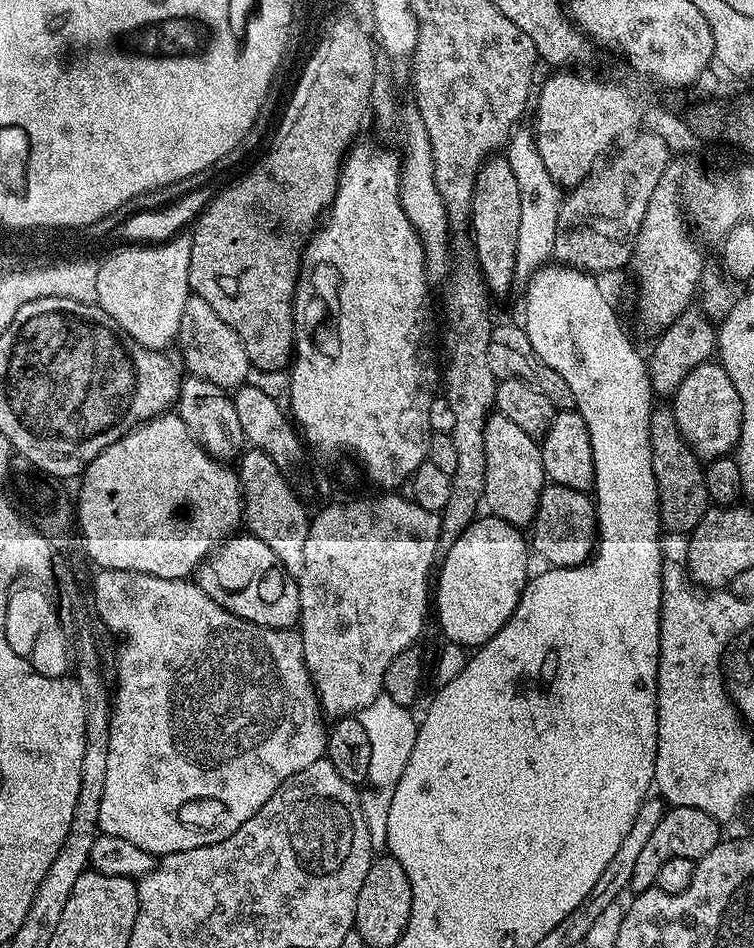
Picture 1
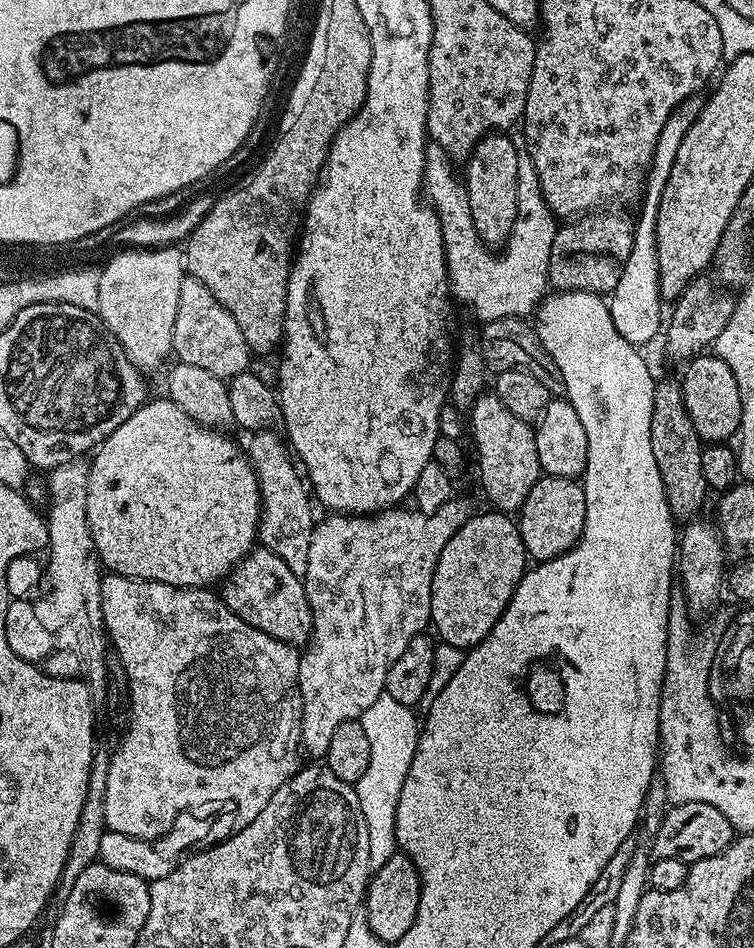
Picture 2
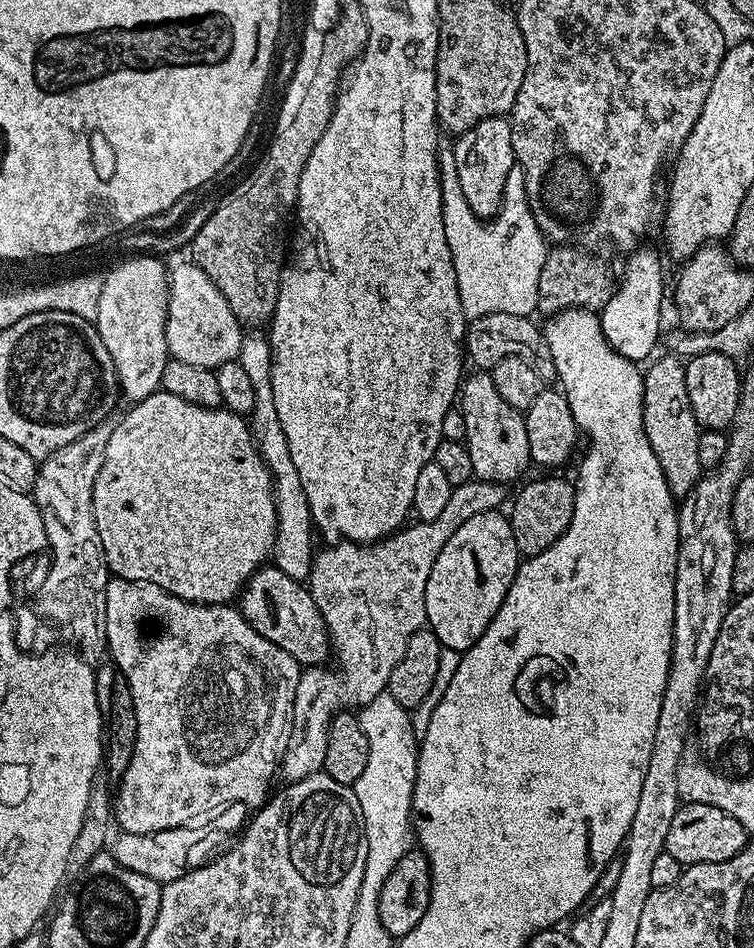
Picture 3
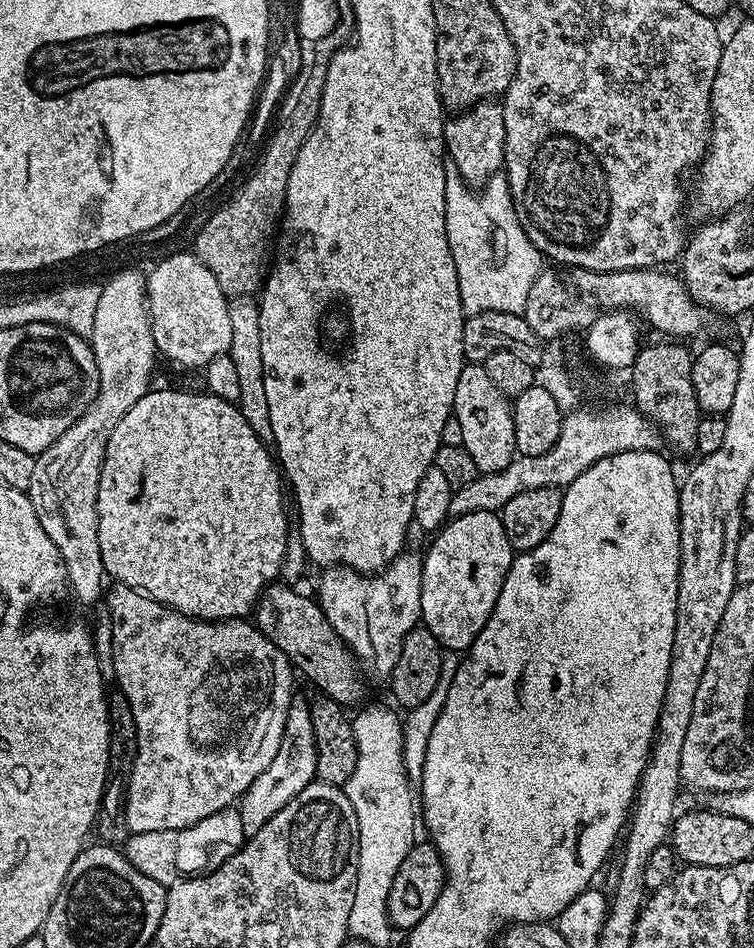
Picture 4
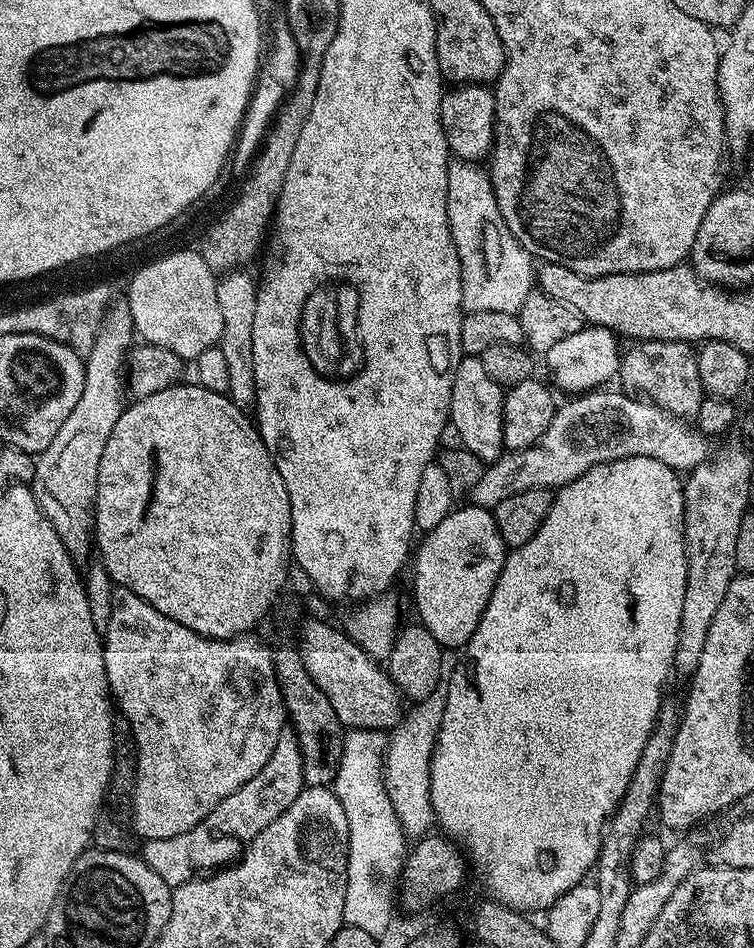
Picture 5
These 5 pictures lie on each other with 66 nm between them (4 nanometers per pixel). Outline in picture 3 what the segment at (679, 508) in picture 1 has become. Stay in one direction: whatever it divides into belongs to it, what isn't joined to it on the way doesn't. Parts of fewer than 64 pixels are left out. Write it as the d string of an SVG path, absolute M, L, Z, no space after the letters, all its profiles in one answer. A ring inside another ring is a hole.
M671 354L655 360L643 369L644 432L658 458L658 466L662 466L666 486L673 497L683 498L694 490L702 475L698 462L698 438L702 429L694 418L694 410L690 410L690 394L686 394L685 361Z

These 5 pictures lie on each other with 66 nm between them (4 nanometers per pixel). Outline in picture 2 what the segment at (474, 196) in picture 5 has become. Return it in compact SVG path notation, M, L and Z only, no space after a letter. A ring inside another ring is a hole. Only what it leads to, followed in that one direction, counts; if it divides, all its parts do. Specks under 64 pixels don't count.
M431 142L425 143L422 192L427 203L436 211L436 217L440 220L441 236L446 245L446 257L451 279L453 281L468 280L468 304L472 307L473 314L484 324L494 322L498 318L531 317L550 288L548 283L550 246L554 242L554 234L558 227L557 217L544 200L544 195L538 182L536 167L530 162L524 162L520 165L518 188L516 190L516 221L506 243L500 250L504 252L500 252L495 256L492 253L495 251L489 245L482 243L479 234L474 230L474 222L470 218L468 198L464 195L464 185L458 179L457 173L456 176L452 173L452 164L454 164L453 157L448 156L442 150L442 146Z

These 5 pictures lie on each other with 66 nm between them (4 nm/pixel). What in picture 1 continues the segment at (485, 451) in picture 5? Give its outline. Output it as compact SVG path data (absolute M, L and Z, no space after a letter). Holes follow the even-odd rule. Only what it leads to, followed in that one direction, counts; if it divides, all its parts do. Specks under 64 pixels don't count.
M493 411L489 416L484 433L486 486L483 507L499 520L505 520L521 530L527 529L536 516L540 492L546 483L537 437L526 434L526 430L519 428L518 422L510 422L510 418L506 418L498 411Z

